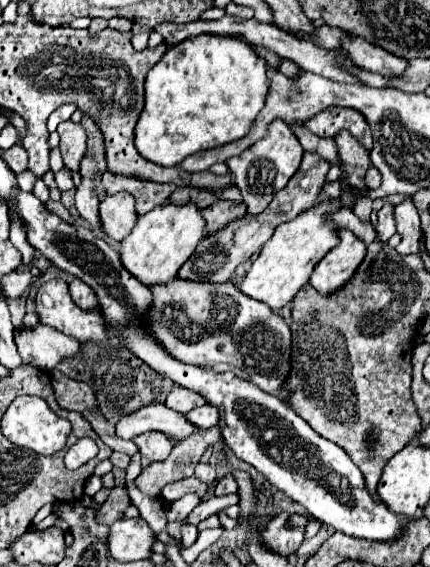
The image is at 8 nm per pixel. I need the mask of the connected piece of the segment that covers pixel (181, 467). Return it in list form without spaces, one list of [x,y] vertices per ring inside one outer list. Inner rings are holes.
[[[212,427],[204,433],[196,433],[178,441],[164,461],[150,463],[148,467],[144,467],[144,471],[136,479],[136,487],[150,497],[158,497],[166,483],[192,477],[202,453],[214,443],[218,443],[220,437],[220,431]]]

